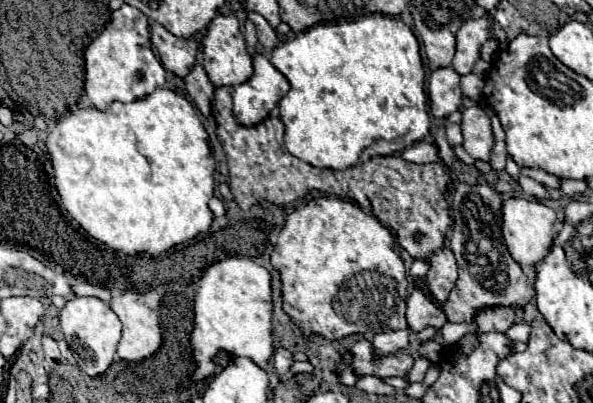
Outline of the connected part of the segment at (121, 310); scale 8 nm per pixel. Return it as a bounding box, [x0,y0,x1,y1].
[109,290,159,362]

